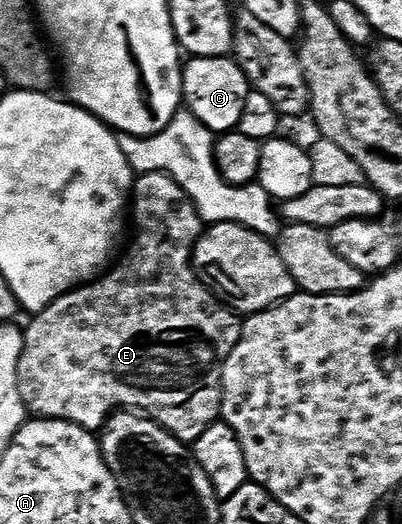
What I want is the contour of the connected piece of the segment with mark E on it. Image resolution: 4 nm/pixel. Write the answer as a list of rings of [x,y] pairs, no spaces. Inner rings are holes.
[[[143,173],[134,180],[131,194],[131,225],[137,228],[137,234],[134,235],[133,242],[130,243],[129,250],[126,251],[125,258],[121,262],[118,260],[112,268],[102,272],[96,279],[78,285],[70,293],[64,293],[62,297],[52,301],[43,312],[36,314],[30,320],[33,322],[29,326],[24,326],[23,355],[19,355],[19,395],[23,399],[26,410],[37,419],[46,417],[52,421],[75,423],[90,431],[100,431],[105,428],[105,422],[110,416],[120,409],[143,411],[144,416],[150,421],[158,421],[166,431],[175,435],[180,441],[192,443],[197,441],[199,435],[203,435],[203,431],[207,431],[207,427],[211,427],[221,416],[223,367],[227,363],[227,355],[231,355],[231,351],[235,351],[235,343],[239,343],[243,321],[222,298],[216,297],[197,278],[197,273],[193,270],[193,249],[197,246],[197,241],[203,232],[203,222],[187,191],[183,191],[183,187],[179,187],[179,183],[175,183],[175,179],[171,179],[169,174]]]

